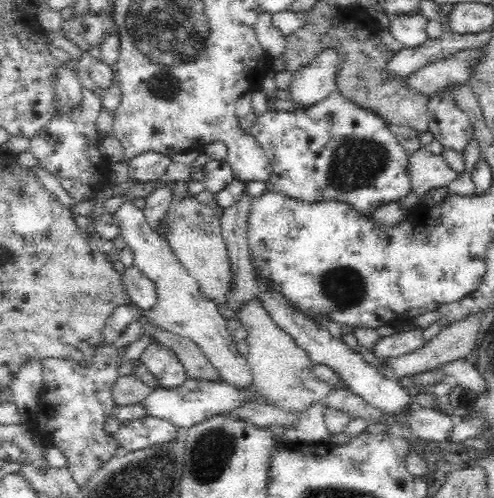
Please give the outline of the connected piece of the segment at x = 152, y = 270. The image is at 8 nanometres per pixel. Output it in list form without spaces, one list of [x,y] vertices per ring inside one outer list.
[[[132,202],[120,203],[112,217],[118,222],[120,235],[127,246],[134,251],[133,265],[156,284],[156,305],[152,310],[144,310],[144,314],[152,319],[151,323],[194,341],[219,371],[222,380],[238,390],[249,392],[254,386],[251,369],[245,356],[236,350],[236,342],[226,329],[226,319],[220,314],[219,307],[202,295],[198,282],[182,267],[159,230],[146,221],[143,210]]]

